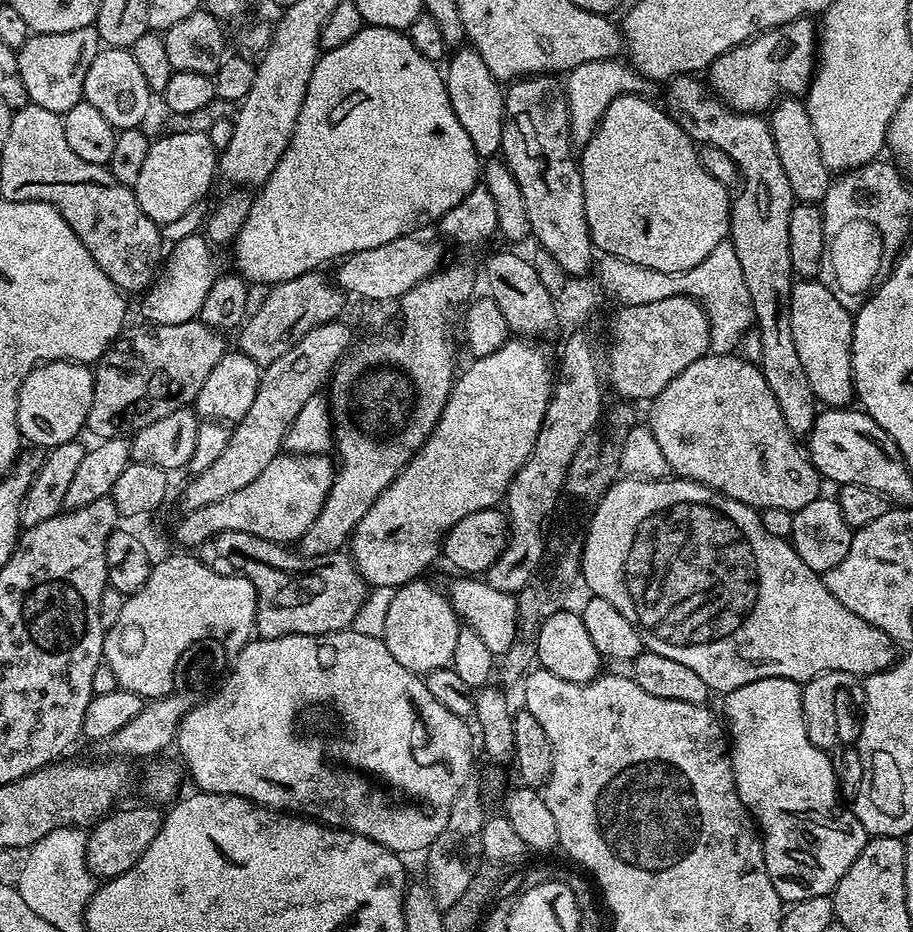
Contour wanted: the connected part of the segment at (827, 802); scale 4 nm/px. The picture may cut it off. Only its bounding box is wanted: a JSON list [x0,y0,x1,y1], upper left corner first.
[723,678,870,902]

